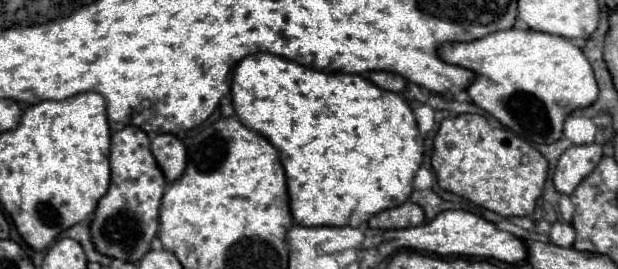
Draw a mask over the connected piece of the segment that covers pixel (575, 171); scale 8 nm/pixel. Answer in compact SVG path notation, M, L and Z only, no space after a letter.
M600 144L570 146L558 160L554 172L554 186L560 194L572 194L574 188L598 166L602 158Z

